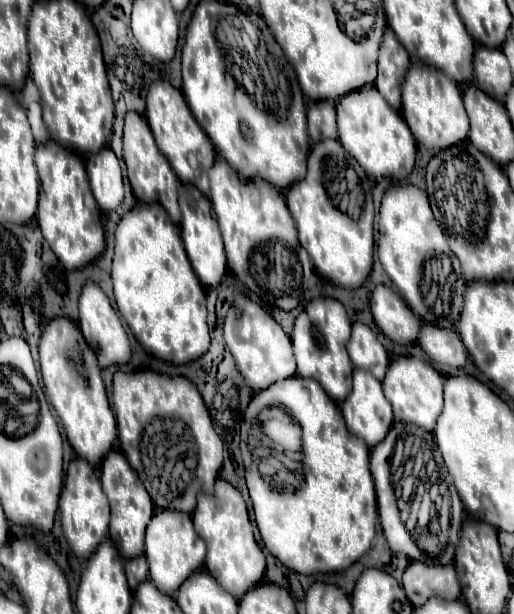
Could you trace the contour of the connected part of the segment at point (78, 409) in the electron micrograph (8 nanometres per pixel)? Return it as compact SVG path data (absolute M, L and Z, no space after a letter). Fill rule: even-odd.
M58 317L44 329L40 339L40 373L48 401L64 425L68 443L78 457L94 467L100 465L116 439L116 419L108 403L94 351L84 343L78 325L70 319Z

